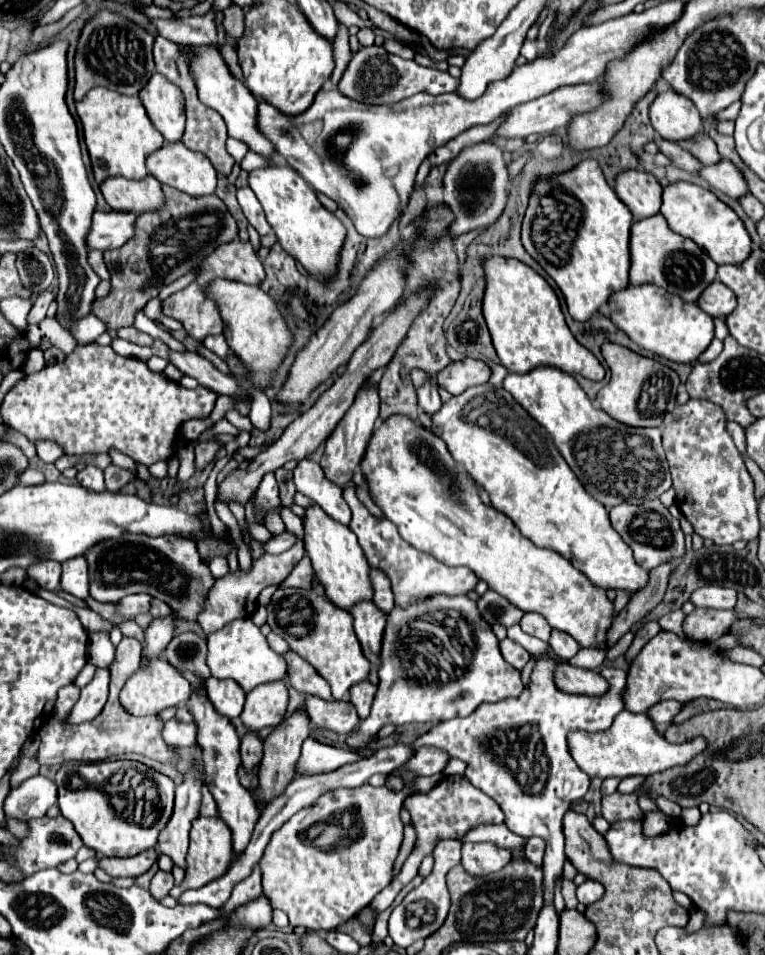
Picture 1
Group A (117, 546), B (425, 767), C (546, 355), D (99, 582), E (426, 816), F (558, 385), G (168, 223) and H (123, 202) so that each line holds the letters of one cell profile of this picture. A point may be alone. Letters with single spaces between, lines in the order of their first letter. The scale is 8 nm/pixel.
A D
B
C
E
F
G
H

